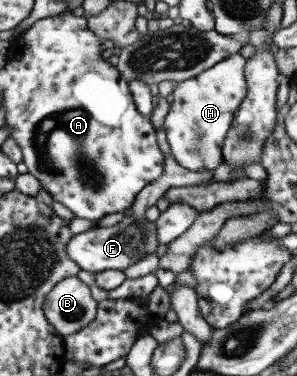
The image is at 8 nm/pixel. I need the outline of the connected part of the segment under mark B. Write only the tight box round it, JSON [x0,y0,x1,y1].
[42,276,98,336]

